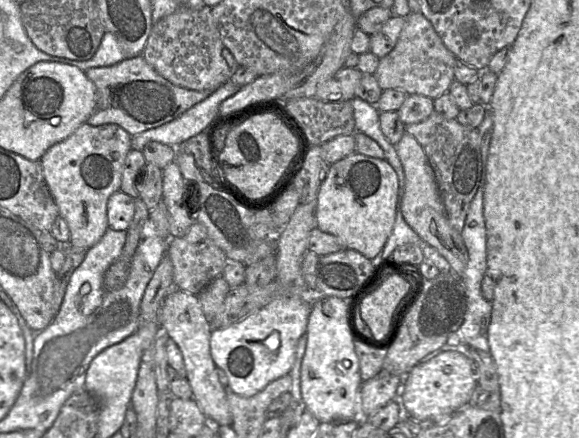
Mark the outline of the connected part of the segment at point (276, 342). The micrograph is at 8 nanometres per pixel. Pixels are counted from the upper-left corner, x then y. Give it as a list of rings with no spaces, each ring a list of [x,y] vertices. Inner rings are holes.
[[[301,298],[276,299],[241,321],[226,328],[212,329],[210,351],[212,359],[228,377],[228,389],[250,397],[262,391],[270,382],[292,370],[299,338],[306,333],[312,303]]]

